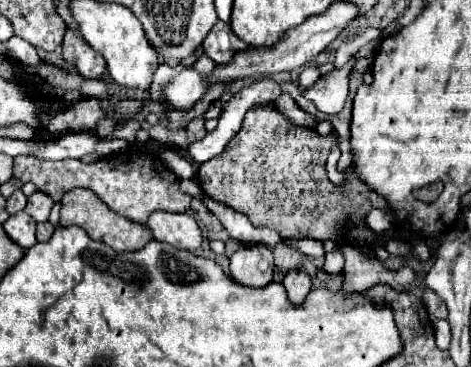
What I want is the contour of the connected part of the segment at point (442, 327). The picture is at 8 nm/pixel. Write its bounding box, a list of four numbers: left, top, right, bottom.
[434,319,452,349]

